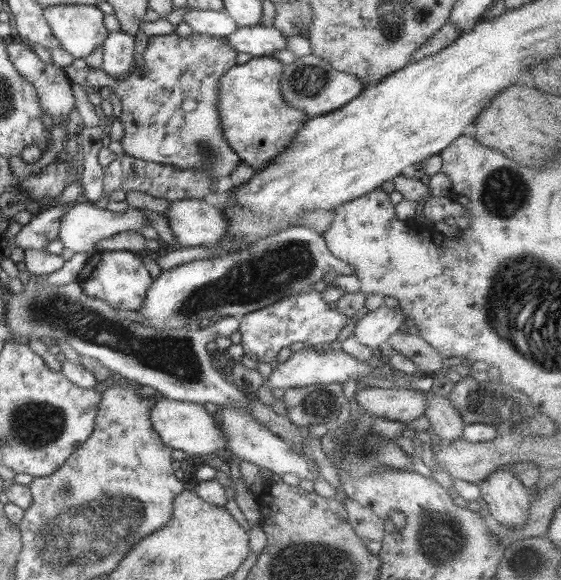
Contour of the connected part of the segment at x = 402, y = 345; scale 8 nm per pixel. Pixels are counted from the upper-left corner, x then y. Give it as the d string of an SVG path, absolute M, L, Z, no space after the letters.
M401 329L391 336L387 343L395 352L411 360L425 374L437 375L444 370L441 363L442 356L426 344L421 336L410 335Z

